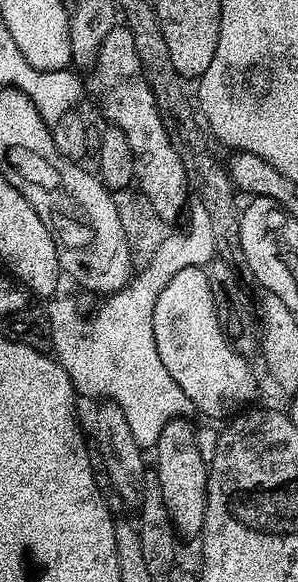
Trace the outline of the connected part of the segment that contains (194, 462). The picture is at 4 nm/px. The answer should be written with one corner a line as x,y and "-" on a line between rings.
177,417
169,421
160,444
160,473
164,484
164,494
171,504
171,516
176,516
181,532
188,540
194,537
204,512
204,488
208,486
208,468
206,455
200,452
200,443
196,440
196,431
187,423
187,418

